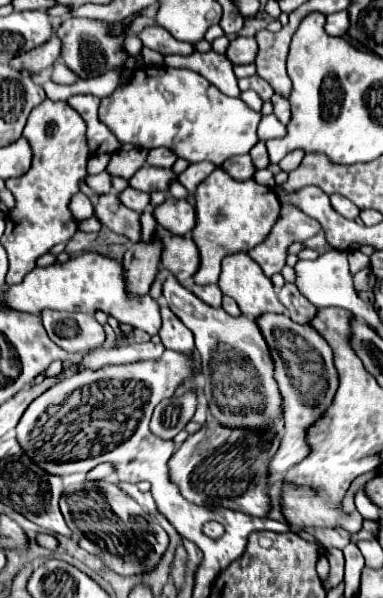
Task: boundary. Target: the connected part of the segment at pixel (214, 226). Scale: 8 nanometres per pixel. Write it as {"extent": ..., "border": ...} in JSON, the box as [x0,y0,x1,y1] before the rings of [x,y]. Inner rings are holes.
{"extent":[192,167,280,285],"border":[[[218,167],[196,189],[196,227],[192,231],[194,243],[200,251],[202,263],[194,275],[196,285],[218,283],[222,257],[238,251],[250,251],[266,239],[280,215],[280,201],[276,193],[256,181],[236,181],[222,167]]]}

